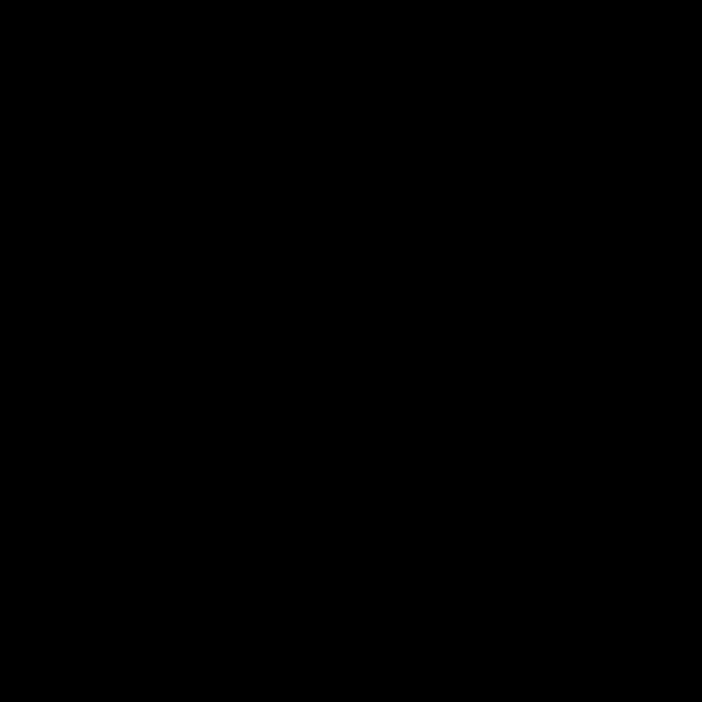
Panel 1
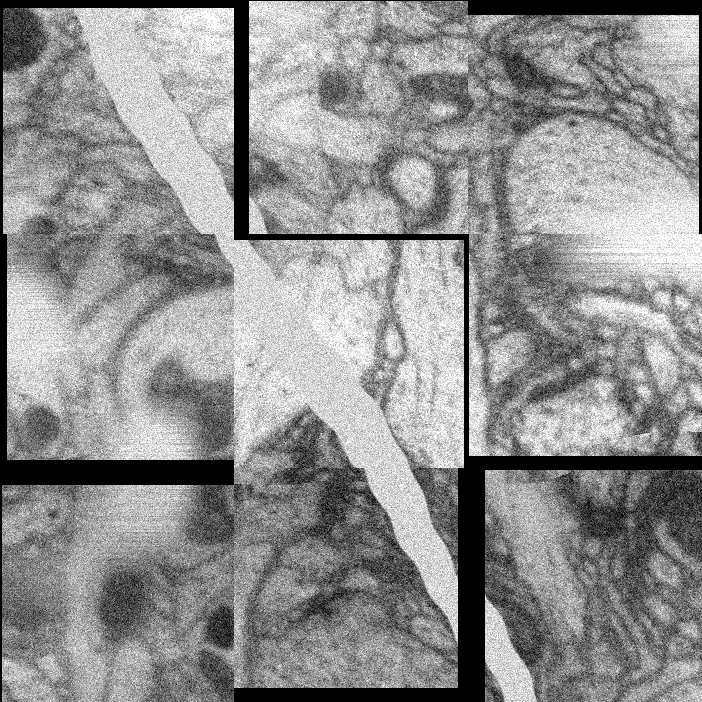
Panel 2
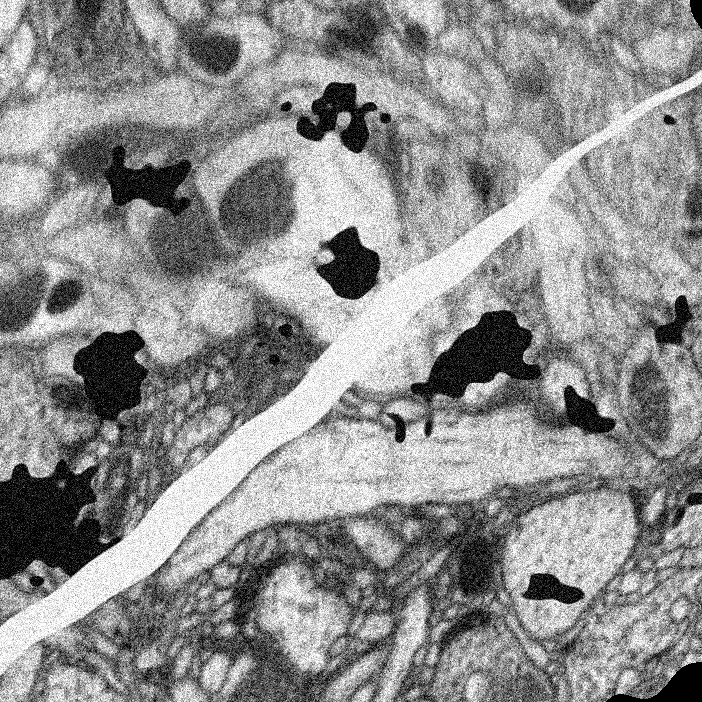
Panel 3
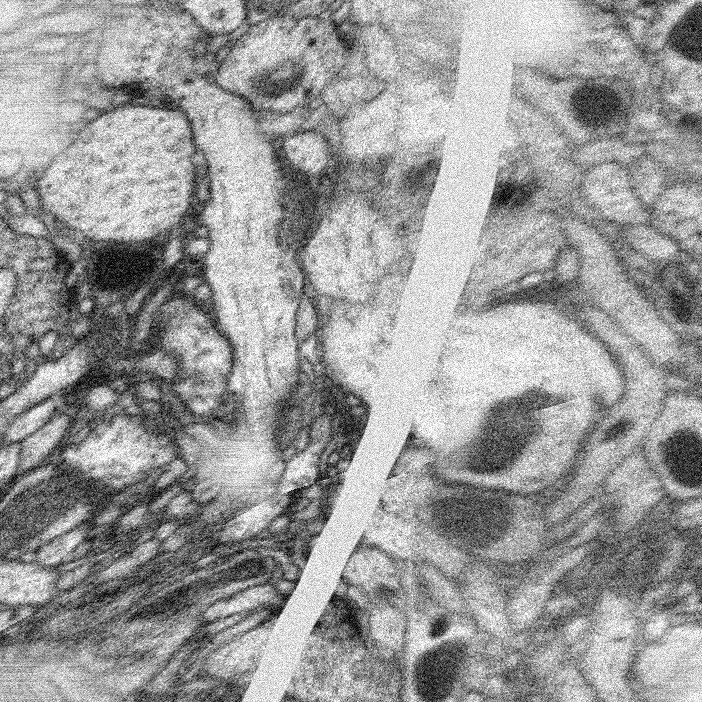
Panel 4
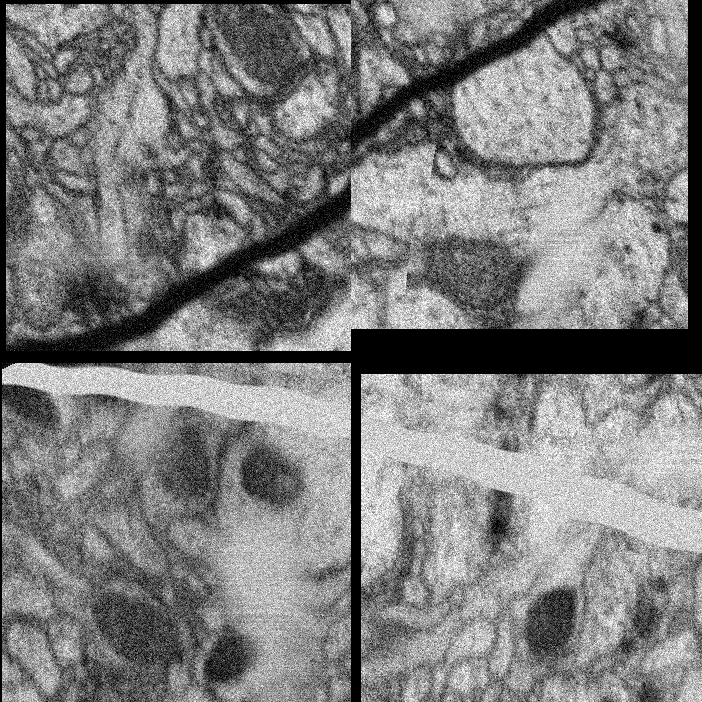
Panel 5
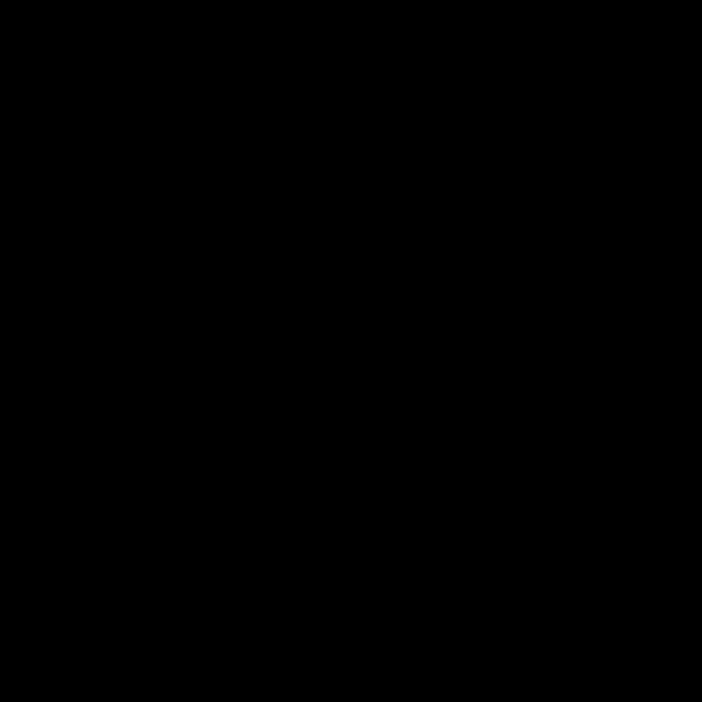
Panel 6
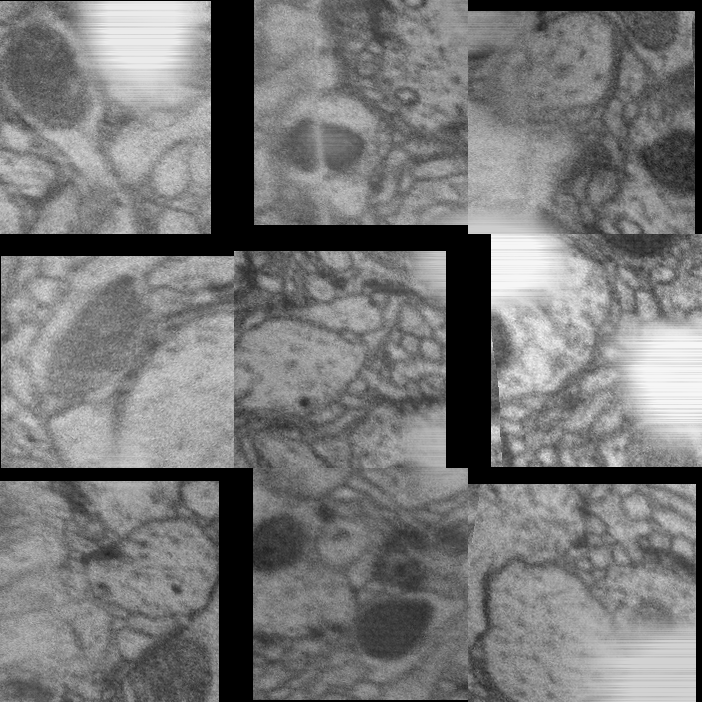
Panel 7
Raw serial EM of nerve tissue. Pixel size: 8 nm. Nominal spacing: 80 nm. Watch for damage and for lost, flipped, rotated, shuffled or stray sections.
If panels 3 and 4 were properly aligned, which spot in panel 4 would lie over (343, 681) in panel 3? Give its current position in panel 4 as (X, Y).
(44, 435)

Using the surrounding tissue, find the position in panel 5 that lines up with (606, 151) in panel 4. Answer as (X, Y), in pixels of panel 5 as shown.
(510, 633)

